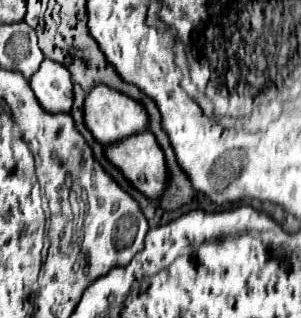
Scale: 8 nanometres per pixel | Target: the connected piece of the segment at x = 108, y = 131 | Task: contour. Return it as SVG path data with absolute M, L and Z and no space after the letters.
M96 85L90 89L90 93L84 99L84 125L92 133L92 137L100 145L116 143L128 135L134 135L136 131L146 131L148 127L148 115L140 103L130 99L128 95L110 89L106 85Z

